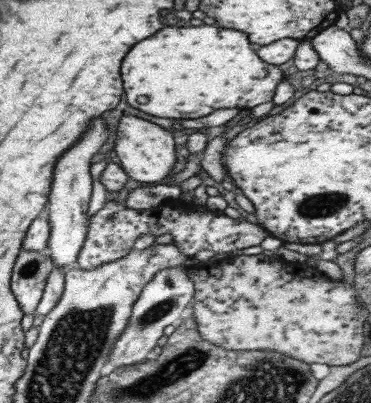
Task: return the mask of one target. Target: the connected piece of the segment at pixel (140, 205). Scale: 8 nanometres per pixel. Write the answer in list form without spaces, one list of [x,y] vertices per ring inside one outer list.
[[[172,182],[139,186],[127,193],[123,204],[129,209],[146,210],[164,203],[165,200],[177,200],[180,193],[180,188]]]

